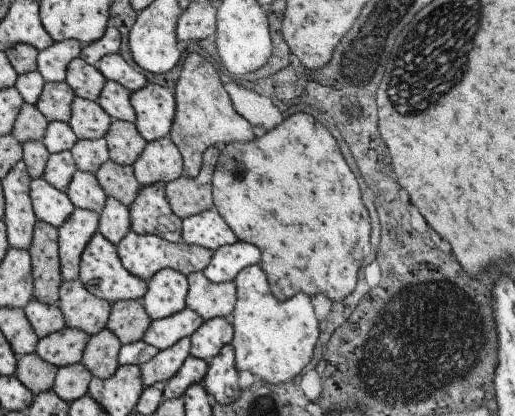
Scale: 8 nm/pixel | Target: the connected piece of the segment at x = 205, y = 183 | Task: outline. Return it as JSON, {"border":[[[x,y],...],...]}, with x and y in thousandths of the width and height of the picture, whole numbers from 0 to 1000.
{"border":[[[417,349],[402,356],[383,423],[353,423],[322,442],[320,471],[340,519],[357,526],[416,502],[410,433],[425,370]]]}

